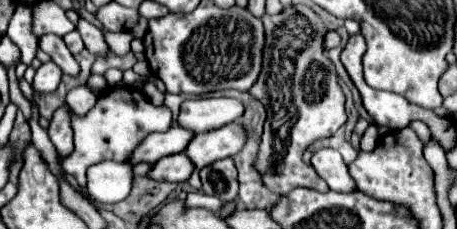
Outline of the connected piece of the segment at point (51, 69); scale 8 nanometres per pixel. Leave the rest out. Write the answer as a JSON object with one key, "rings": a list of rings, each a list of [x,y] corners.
{"rings":[[[43,63],[37,73],[35,73],[35,79],[33,79],[33,91],[37,93],[53,93],[57,87],[59,87],[59,81],[61,81],[61,71],[59,67],[55,67],[55,63]]]}

